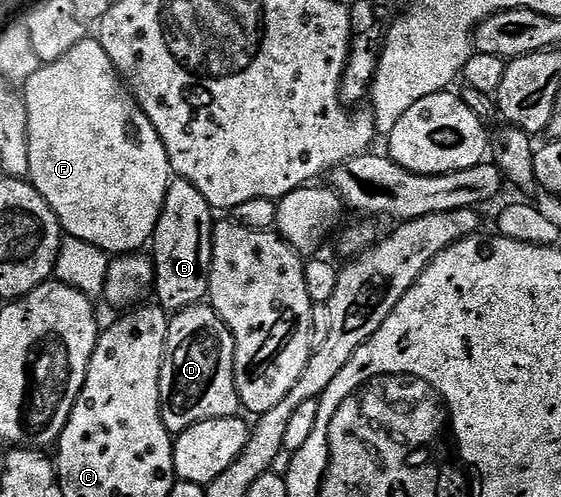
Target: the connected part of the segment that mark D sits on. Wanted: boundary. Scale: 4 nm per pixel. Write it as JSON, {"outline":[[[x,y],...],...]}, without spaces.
{"outline":[[[210,303],[183,308],[170,317],[167,326],[167,349],[161,370],[161,418],[172,434],[202,420],[239,416],[241,405],[235,385],[235,343],[225,322],[215,313]]]}

